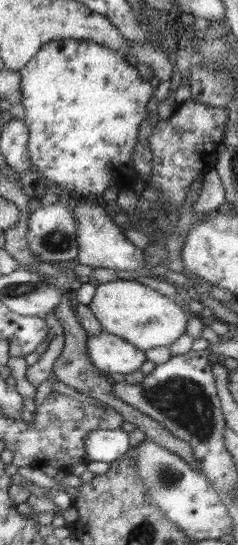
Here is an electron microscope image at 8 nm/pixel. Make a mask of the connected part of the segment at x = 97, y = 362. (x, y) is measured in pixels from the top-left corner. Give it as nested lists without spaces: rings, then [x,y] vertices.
[[[103,330],[88,336],[87,353],[91,363],[105,375],[113,372],[126,373],[140,369],[145,358],[145,351],[137,349],[118,335]]]

